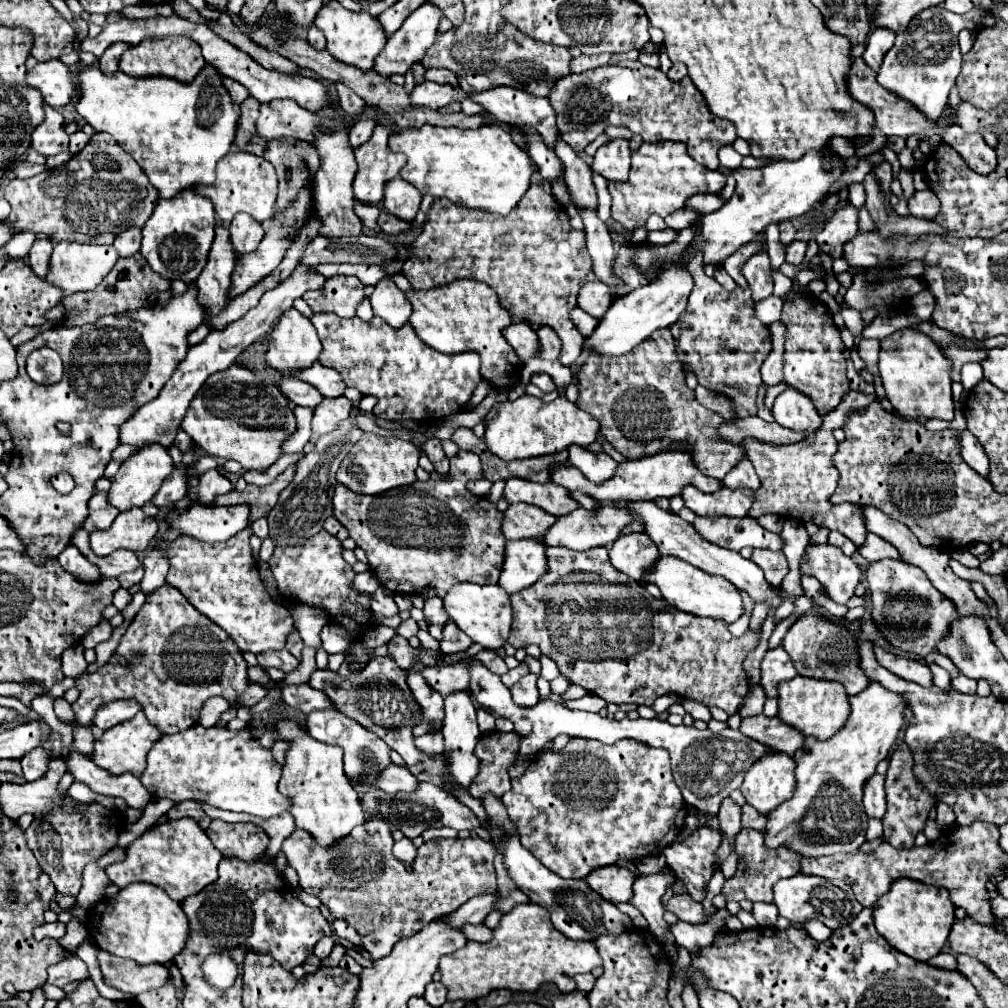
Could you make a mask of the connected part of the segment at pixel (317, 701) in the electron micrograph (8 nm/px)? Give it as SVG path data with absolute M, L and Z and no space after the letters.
M308 683L302 685L286 685L282 689L282 701L294 709L300 709L304 715L312 711L326 711L326 709L338 709L326 693L320 689L310 687Z

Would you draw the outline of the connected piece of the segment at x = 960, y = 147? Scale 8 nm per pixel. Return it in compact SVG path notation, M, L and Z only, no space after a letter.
M952 123L946 127L942 141L954 147L970 165L970 169L978 173L990 173L996 167L994 149L978 133L966 133L960 125Z

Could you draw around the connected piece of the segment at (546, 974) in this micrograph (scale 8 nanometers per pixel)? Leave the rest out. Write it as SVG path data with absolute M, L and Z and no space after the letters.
M528 903L514 907L502 917L490 943L468 941L464 949L444 955L438 971L442 973L442 985L448 989L448 1001L474 1001L486 997L492 989L532 993L542 983L556 983L560 991L568 993L576 989L574 975L590 973L598 965L602 965L602 959L594 943L568 941L568 937L554 929L548 909Z

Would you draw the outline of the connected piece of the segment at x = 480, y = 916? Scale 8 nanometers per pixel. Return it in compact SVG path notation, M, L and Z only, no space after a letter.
M484 893L478 897L472 897L472 901L466 901L460 909L456 909L454 913L450 913L446 917L446 921L450 925L462 927L464 923L482 923L486 919L486 915L496 907L496 903L500 901L500 893Z

